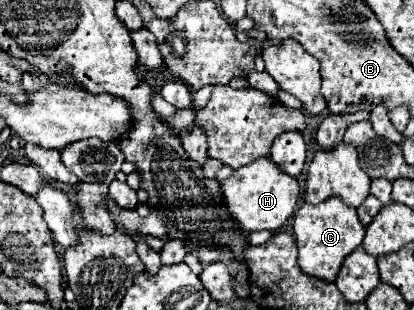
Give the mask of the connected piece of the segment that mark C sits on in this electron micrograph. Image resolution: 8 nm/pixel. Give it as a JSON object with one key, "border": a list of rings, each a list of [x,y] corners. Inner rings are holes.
{"border":[[[330,196],[320,204],[302,204],[294,216],[294,238],[298,244],[298,264],[302,272],[334,282],[342,260],[362,244],[364,224],[358,220],[356,210],[342,202],[340,196]]]}

